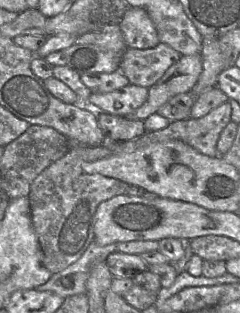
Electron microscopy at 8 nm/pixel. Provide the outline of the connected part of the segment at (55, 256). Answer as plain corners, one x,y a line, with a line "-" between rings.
108,140
97,147
71,144
65,155
44,169
32,182
28,195
32,226
40,245
42,264
52,274
59,273
75,263
92,244
95,237
94,217
98,205
114,196
126,194
130,188
129,184
121,180
101,174
88,174
82,168
84,162
102,159
116,152
119,144
120,142

